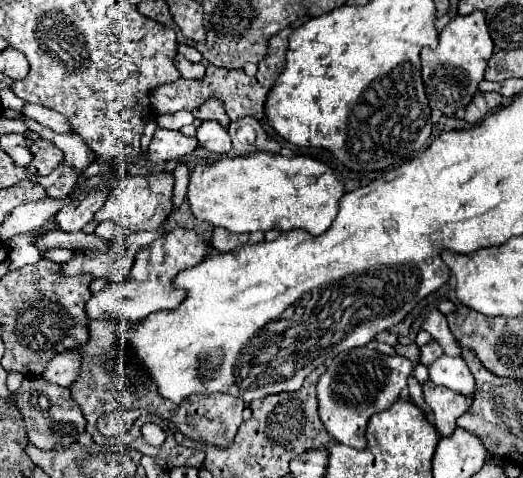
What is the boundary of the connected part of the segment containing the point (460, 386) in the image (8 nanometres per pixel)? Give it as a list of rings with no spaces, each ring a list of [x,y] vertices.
[[[441,355],[437,361],[433,361],[429,367],[429,381],[435,385],[443,385],[447,389],[453,389],[455,393],[473,395],[475,391],[475,379],[469,373],[465,361],[459,357]]]

